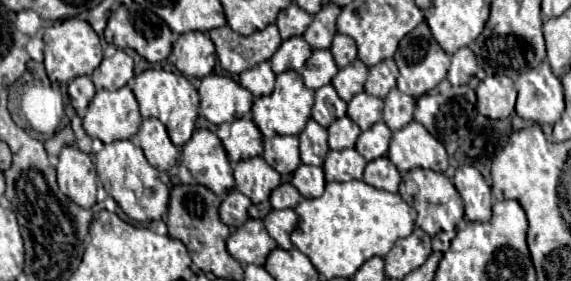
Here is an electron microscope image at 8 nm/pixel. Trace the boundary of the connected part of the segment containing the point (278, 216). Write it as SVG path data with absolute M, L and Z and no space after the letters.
M272 210L264 218L264 226L266 226L268 234L278 242L280 248L284 248L284 250L294 248L294 244L290 240L290 234L298 226L298 214L294 210Z

